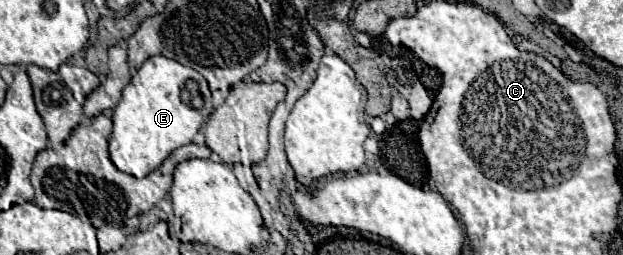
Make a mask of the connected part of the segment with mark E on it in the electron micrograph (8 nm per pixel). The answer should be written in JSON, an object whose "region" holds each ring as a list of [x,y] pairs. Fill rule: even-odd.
{"region":[[[156,55],[144,61],[134,73],[132,81],[124,87],[120,103],[114,107],[112,123],[114,131],[110,137],[110,159],[112,163],[138,179],[152,173],[172,151],[192,143],[202,123],[212,113],[212,95],[206,79],[180,65],[174,59]]]}

